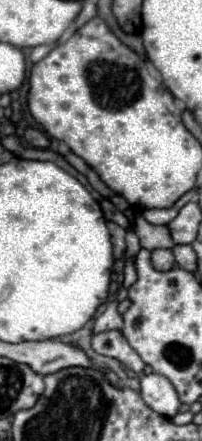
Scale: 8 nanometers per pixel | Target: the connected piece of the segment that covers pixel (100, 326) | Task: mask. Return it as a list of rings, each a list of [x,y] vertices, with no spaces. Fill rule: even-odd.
[[[112,302],[112,304],[106,308],[106,312],[104,312],[100,318],[94,320],[94,328],[92,328],[94,334],[106,332],[106,330],[122,330],[122,316],[118,314],[116,306],[118,306],[118,302]]]

